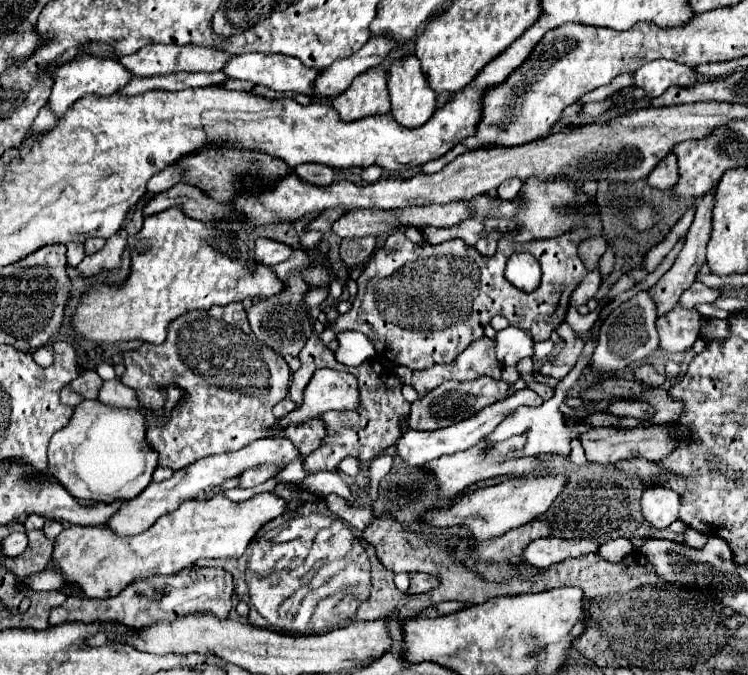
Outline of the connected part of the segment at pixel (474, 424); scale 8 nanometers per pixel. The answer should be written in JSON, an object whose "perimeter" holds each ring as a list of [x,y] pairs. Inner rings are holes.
{"perimeter":[[[524,388],[524,390],[518,390],[518,392],[514,392],[512,396],[508,396],[508,398],[500,400],[500,402],[492,404],[490,408],[484,408],[482,412],[478,412],[478,416],[472,416],[470,420],[462,420],[462,422],[458,422],[458,424],[452,424],[450,428],[440,428],[440,430],[430,430],[430,432],[424,432],[424,430],[422,430],[422,432],[418,432],[418,430],[408,430],[406,434],[402,434],[402,436],[396,440],[394,450],[396,450],[396,454],[398,454],[404,462],[408,462],[408,464],[412,464],[412,466],[422,466],[424,462],[430,462],[430,460],[440,458],[440,456],[444,456],[444,454],[454,454],[454,452],[460,452],[460,450],[466,450],[466,448],[470,448],[470,446],[474,446],[478,440],[486,438],[486,436],[502,422],[504,416],[508,416],[508,414],[514,412],[516,408],[520,408],[520,406],[540,406],[542,402],[544,402],[542,396],[538,396],[538,394],[536,394],[534,390],[530,390],[530,388]]]}

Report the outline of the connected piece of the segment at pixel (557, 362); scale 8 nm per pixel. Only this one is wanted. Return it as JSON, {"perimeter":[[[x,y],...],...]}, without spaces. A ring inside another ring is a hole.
{"perimeter":[[[562,322],[558,328],[556,328],[556,332],[564,338],[564,348],[560,350],[560,354],[556,356],[556,358],[552,358],[554,360],[554,378],[564,378],[574,366],[576,366],[576,362],[578,362],[578,358],[580,358],[580,354],[582,354],[582,348],[584,348],[584,342],[576,336],[576,332],[572,332],[570,330],[570,326],[566,324],[566,322]]]}

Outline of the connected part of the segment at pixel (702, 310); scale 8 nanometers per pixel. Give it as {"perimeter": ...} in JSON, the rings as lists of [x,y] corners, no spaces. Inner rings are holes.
{"perimeter":[[[698,304],[696,310],[705,317],[716,317],[720,319],[727,319],[732,312],[726,312],[725,310],[720,310],[712,304]]]}

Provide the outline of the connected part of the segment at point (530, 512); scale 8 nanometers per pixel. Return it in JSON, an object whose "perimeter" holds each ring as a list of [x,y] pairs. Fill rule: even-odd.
{"perimeter":[[[562,474],[506,478],[496,486],[488,486],[488,488],[480,488],[480,490],[464,494],[460,502],[452,504],[446,510],[428,512],[424,516],[424,520],[430,522],[432,526],[440,526],[440,528],[466,524],[470,530],[474,530],[476,540],[494,540],[494,538],[500,538],[506,530],[522,526],[522,524],[534,520],[536,516],[544,514],[550,508],[550,502],[556,500],[556,496],[564,484],[566,484],[566,476],[562,476]]]}

